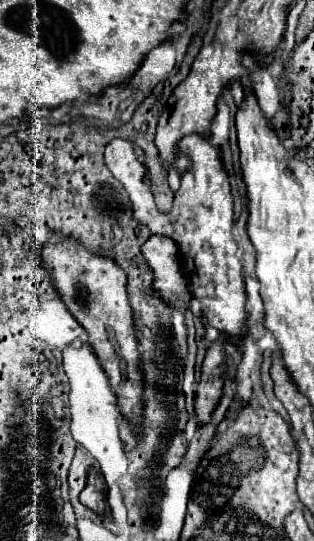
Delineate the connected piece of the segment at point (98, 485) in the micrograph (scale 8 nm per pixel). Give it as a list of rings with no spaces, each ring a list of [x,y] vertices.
[[[89,473],[89,481],[87,481],[85,489],[81,491],[81,503],[85,503],[89,509],[97,511],[99,515],[103,515],[107,511],[105,483],[99,479],[97,473]]]

